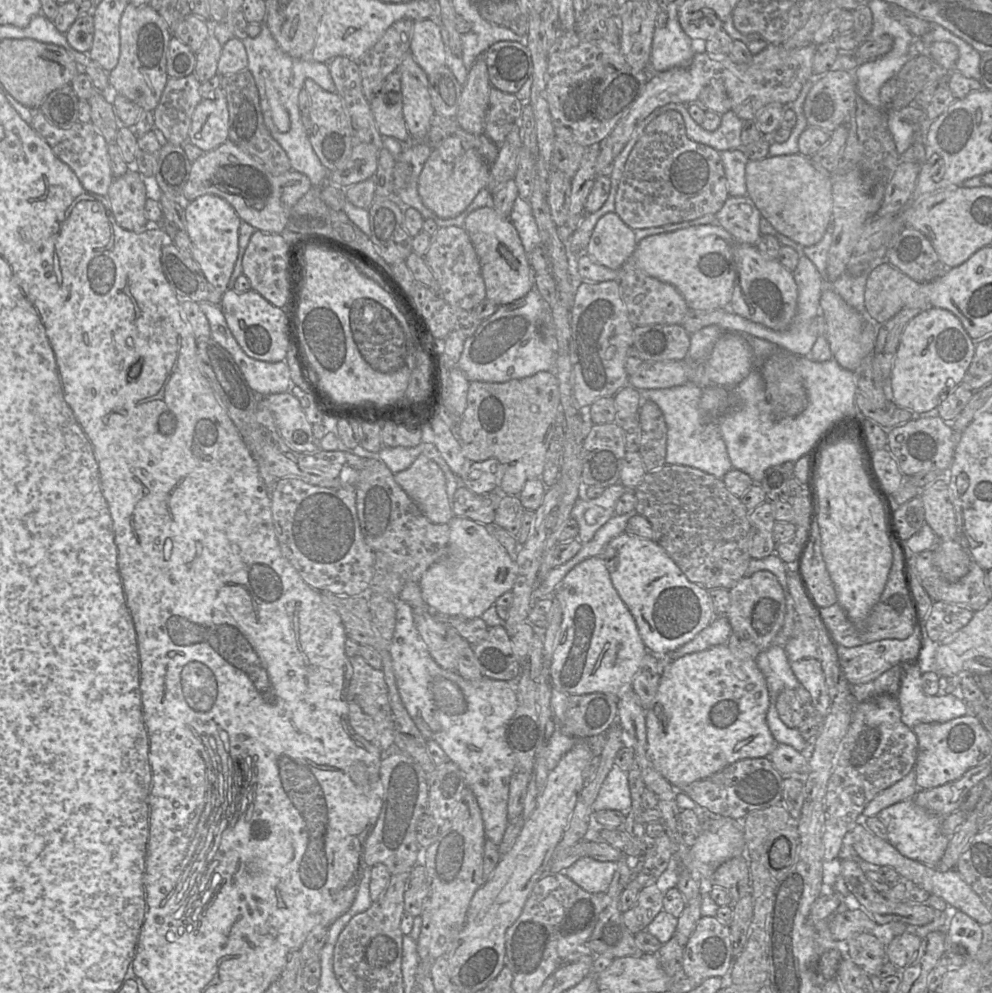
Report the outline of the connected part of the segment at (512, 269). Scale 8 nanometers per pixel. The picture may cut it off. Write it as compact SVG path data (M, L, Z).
M491 205L472 211L464 226L479 257L486 287L486 298L498 306L524 297L535 286L535 273L524 251L519 234L509 218L501 216Z

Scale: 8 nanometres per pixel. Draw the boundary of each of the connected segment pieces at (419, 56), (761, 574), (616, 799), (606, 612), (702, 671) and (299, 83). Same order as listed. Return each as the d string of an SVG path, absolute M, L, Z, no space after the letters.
M436 19L413 21L410 53L427 75L445 65L440 25Z
M767 570L757 571L743 577L729 589L730 603L725 613L732 632L741 638L752 641L759 649L768 649L780 631L785 617L785 597L774 574Z
M613 765L593 803L593 812L618 810L627 817L631 803L628 772L622 771L618 766Z
M595 556L574 566L556 587L555 598L560 602L563 619L558 635L558 645L550 663L553 689L560 690L567 695L601 692L617 696L622 690L630 688L642 658L649 651L639 635L632 614L612 584L604 560Z
M726 644L716 645L706 650L684 655L665 667L660 676L659 686L651 707L646 712L647 751L648 757L655 769L678 791L697 781L707 778L728 765L746 758L769 757L777 746L771 731L767 725L766 714L769 708L769 693L765 677L757 667L756 661L750 658L738 658Z
M265 22L261 23L261 31L256 37L246 37L241 41L246 49L248 57L247 69L252 73L259 91L264 122L272 137L287 153L292 169L306 175L310 179L313 187L321 187L325 183L328 183L330 171L321 163L312 147L308 132L302 121L302 114L299 109L298 101L299 93L301 89L304 88L304 81L307 78L314 80L320 87L328 92L336 92L336 86L330 75L328 64L314 61L309 56L304 58L293 58L283 52L273 38Z

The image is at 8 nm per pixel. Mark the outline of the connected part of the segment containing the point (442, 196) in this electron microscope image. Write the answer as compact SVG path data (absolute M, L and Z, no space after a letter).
M451 135L433 148L418 178L418 192L423 204L440 218L454 218L461 214L482 188L487 188L489 165L479 152Z

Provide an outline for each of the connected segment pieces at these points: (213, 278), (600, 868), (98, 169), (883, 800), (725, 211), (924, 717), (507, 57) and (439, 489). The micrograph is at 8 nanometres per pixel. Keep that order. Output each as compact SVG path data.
M205 194L185 206L186 231L192 242L192 257L199 264L207 281L224 293L238 256L239 227L241 219L235 209L223 198Z
M584 856L560 873L589 893L605 893L612 881L616 867L617 862L598 861Z
M34 110L31 124L54 154L73 170L86 191L107 196L109 186L114 180L108 155L108 143L92 122L77 121L70 128L58 128L50 124L40 110Z
M912 769L895 784L877 794L864 808L861 813L860 821L863 822L866 818L876 816L881 810L893 804L906 799L913 799L918 790L916 785L916 773L915 770Z
M748 195L729 196L715 216L716 222L734 237L736 243L756 246L761 235L761 214Z
M919 659L906 665L897 699L901 721L909 728L920 723L945 723L969 714L969 709L958 693L929 696L922 690L922 669Z
M499 41L483 54L491 87L516 94L532 75L532 58L527 46Z
M419 455L408 469L394 474L394 479L430 522L448 524L452 520L446 478L433 460Z

